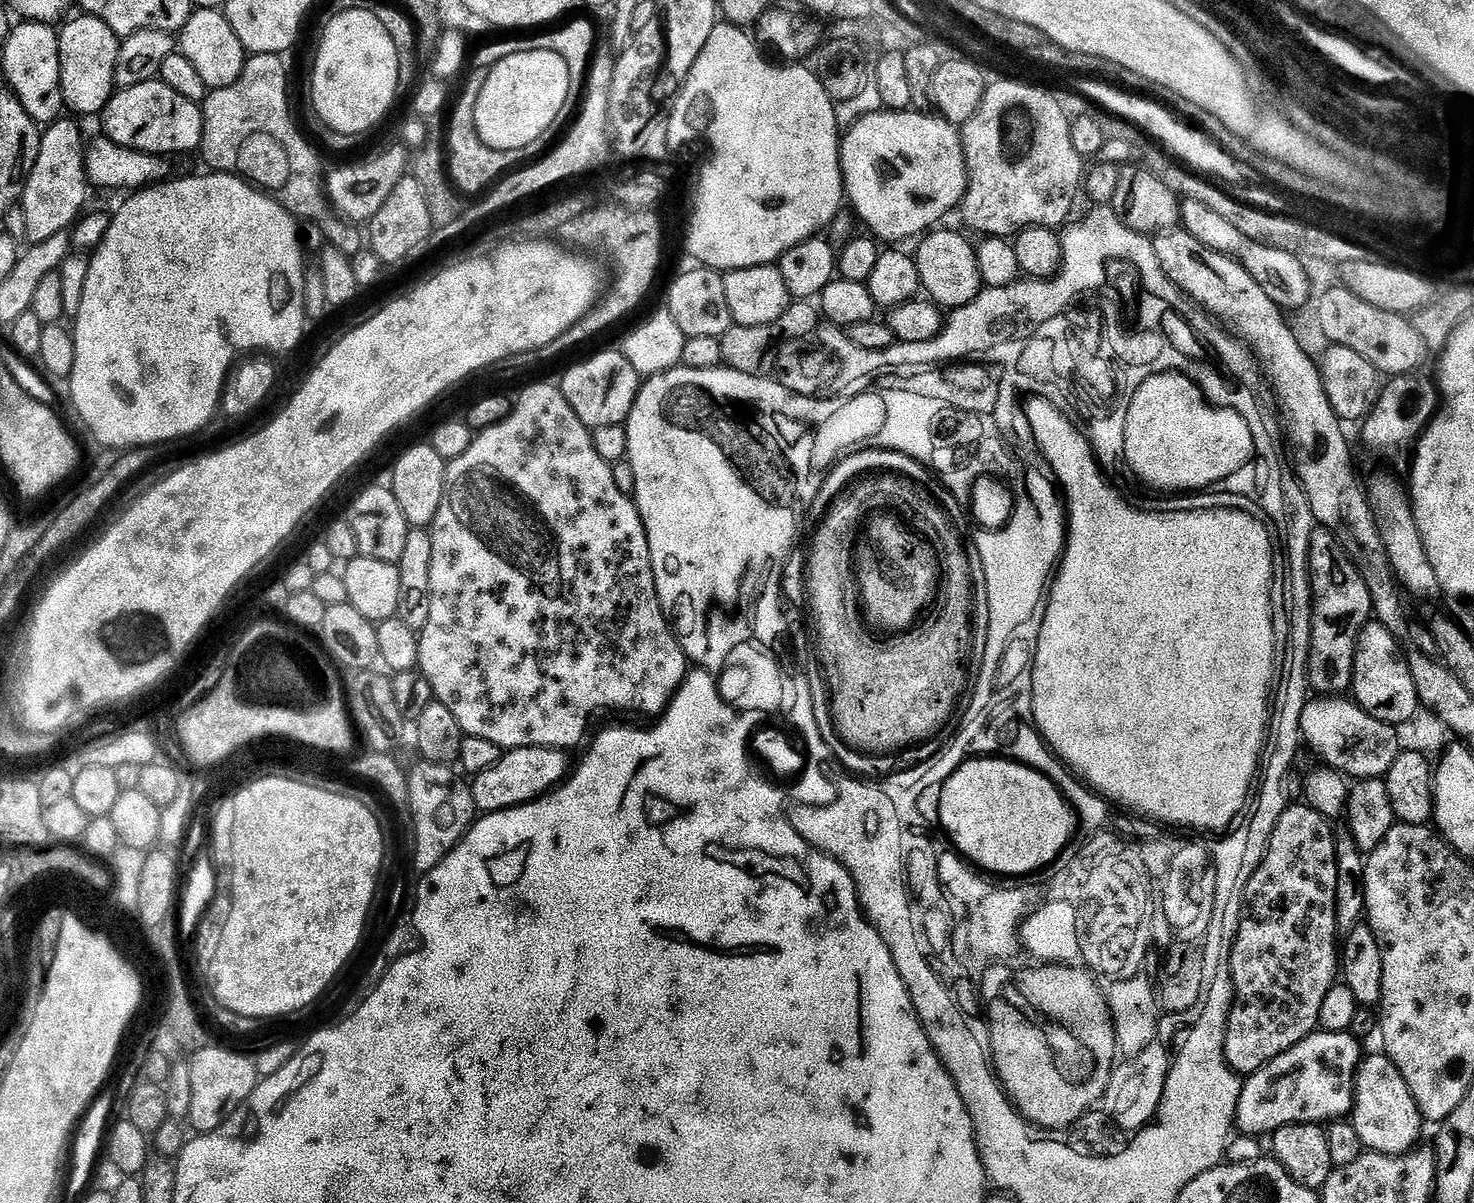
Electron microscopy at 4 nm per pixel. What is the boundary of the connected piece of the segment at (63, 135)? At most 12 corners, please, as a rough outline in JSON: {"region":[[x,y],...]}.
{"region":[[72,120],[43,129],[19,208],[29,245],[71,229],[90,181]]}

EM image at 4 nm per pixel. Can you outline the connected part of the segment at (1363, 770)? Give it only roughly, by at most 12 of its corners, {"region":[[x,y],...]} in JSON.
{"region":[[1309,699],[1300,734],[1346,778],[1387,777],[1397,729],[1351,699]]}

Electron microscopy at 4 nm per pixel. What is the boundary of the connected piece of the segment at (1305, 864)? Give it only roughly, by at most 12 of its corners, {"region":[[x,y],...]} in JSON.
{"region":[[1289,803],[1244,888],[1224,1060],[1317,1027],[1338,972],[1337,833]]}

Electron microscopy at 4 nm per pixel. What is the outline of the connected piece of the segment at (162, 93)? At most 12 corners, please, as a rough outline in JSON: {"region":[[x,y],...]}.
{"region":[[159,78],[113,91],[104,132],[123,148],[196,152],[201,105]]}

